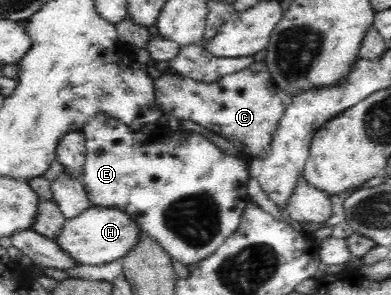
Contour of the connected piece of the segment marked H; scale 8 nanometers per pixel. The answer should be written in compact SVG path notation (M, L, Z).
M90 206L76 217L64 220L56 242L77 263L102 265L122 259L138 243L141 235L137 222L121 209Z

